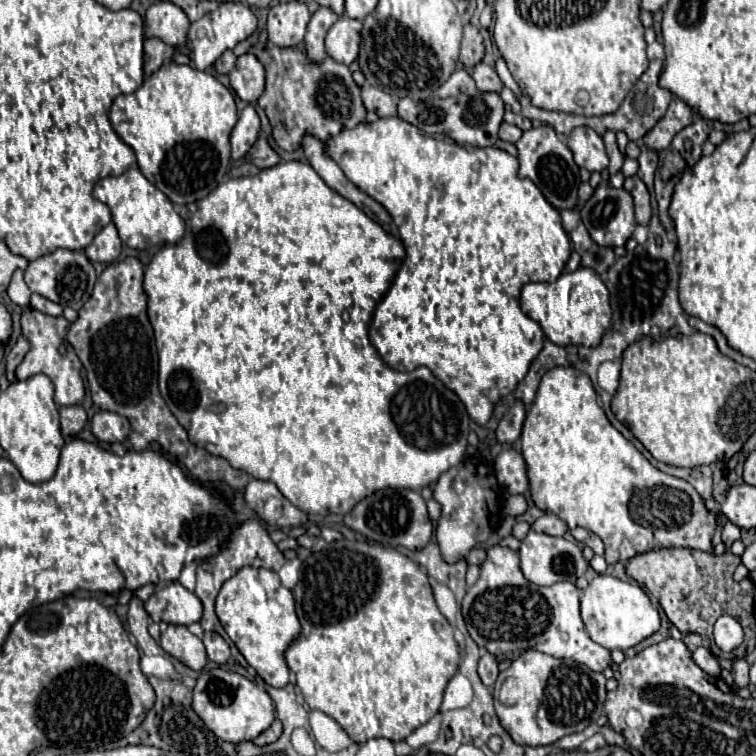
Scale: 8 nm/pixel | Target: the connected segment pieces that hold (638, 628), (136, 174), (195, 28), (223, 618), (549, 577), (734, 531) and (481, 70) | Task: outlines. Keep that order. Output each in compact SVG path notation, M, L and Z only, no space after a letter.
M608 574L596 576L582 592L580 606L582 606L582 620L586 624L590 638L608 650L632 648L660 628L660 616L652 608L646 592L638 584L622 582L616 576Z
M130 166L120 176L108 176L98 180L94 186L94 196L110 206L118 234L122 242L130 248L144 250L152 244L176 244L184 236L184 220L174 212L172 202L152 182L144 178L138 166Z
M222 2L218 10L202 16L198 22L192 22L190 25L190 42L192 43L191 58L196 64L198 70L210 68L216 58L222 56L224 50L234 48L238 42L248 38L256 30L256 16L252 14L250 6L246 2Z
M240 568L222 584L216 598L216 612L230 640L258 676L270 686L286 686L290 670L286 666L284 652L300 636L300 622L296 618L292 590L282 586L278 574L266 568Z
M530 530L528 536L522 540L518 552L520 552L520 562L522 562L520 566L522 566L526 580L530 580L532 584L538 584L538 586L550 586L560 580L576 582L576 578L580 578L588 568L588 562L584 560L578 544L574 544L566 538L538 534L534 530Z
M726 522L724 528L722 528L722 540L724 540L726 546L730 548L734 540L740 540L740 528L738 528L736 524L732 524L732 522Z
M484 62L476 64L472 78L474 78L476 86L478 86L482 92L500 92L500 90L502 90L502 82L500 82L496 70L490 68L490 66L484 64Z

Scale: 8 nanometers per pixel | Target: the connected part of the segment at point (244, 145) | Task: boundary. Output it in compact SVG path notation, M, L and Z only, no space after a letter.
M246 106L230 134L232 160L242 160L246 156L246 152L254 146L258 132L260 132L260 118L252 106Z

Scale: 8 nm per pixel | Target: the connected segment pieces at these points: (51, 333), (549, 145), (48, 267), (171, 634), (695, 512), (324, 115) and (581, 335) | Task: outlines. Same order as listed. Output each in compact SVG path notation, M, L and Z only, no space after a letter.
M26 308L22 314L22 334L28 338L30 342L30 350L24 356L22 364L16 368L16 378L18 380L26 380L34 374L46 374L54 386L56 386L56 394L54 394L54 402L58 406L72 406L72 404L80 404L84 398L84 382L82 382L82 362L78 360L76 352L66 346L66 352L62 354L58 348L62 344L66 344L66 334L68 334L70 322L64 316L48 316L42 314L40 310L34 308Z
M538 126L532 130L526 130L522 138L514 144L518 150L518 176L520 178L530 178L546 196L546 200L558 208L558 210L572 210L576 206L576 194L578 194L578 184L580 184L580 174L578 166L572 160L572 152L568 146L558 138L554 128L550 126Z
M56 250L54 254L48 254L48 256L42 256L34 262L30 262L24 272L24 280L32 292L36 292L60 306L70 306L74 310L80 310L92 294L92 288L96 282L96 270L84 252Z
M168 624L160 636L160 646L192 670L202 670L206 664L206 648L202 640L194 636L186 626Z
M552 368L538 386L536 398L528 410L522 428L522 454L528 468L532 500L538 508L554 512L568 528L582 526L598 534L604 542L608 564L628 562L636 554L654 548L694 548L712 552L712 536L718 526L718 514L706 508L696 488L680 478L654 468L630 440L626 440L598 406L598 396L590 378L576 368Z
M266 30L260 32L258 44L250 50L266 68L266 88L264 94L258 98L258 104L264 108L266 116L272 124L272 136L278 142L280 148L292 152L296 146L300 146L300 140L306 132L318 136L320 140L330 140L344 128L354 128L360 122L366 120L366 108L360 98L360 86L352 80L352 72L346 64L334 62L330 56L320 64L310 64L306 60L306 54L298 48L278 48L266 38Z
M578 268L574 272L564 272L556 282L530 282L520 294L522 312L536 320L546 334L546 338L558 346L598 346L602 334L610 326L612 310L608 288L592 268Z

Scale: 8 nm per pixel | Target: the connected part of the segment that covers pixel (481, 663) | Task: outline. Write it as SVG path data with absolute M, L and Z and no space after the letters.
M490 652L482 654L482 658L478 660L478 674L480 674L480 680L488 688L492 688L496 678L498 678L498 660L496 660L496 656L492 656Z

